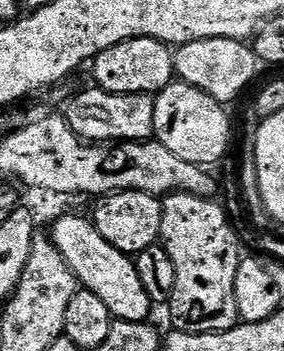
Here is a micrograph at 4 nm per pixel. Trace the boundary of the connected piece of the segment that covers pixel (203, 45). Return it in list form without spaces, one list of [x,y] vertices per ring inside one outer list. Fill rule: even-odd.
[[[201,39],[183,43],[174,51],[174,73],[181,82],[208,93],[217,103],[230,102],[258,75],[260,60],[253,46],[241,39]]]

